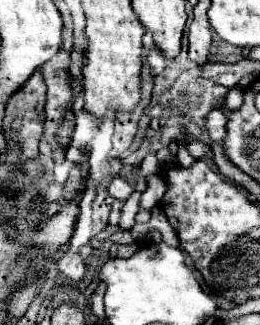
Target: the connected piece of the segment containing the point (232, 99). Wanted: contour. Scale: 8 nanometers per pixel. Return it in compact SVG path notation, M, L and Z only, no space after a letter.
M234 87L229 91L225 98L225 104L227 109L235 111L239 109L243 102L244 89Z

